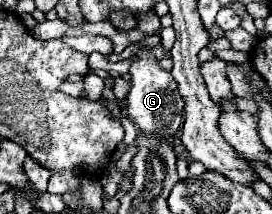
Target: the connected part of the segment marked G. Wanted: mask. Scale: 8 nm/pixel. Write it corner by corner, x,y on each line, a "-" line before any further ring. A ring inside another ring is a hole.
141,48
137,54
137,60
131,64
131,90
127,96
127,116
135,126
145,134
155,136
173,136
181,126
183,116
183,102
177,92
177,82
173,80
171,72
165,72
159,66
159,60
145,48

